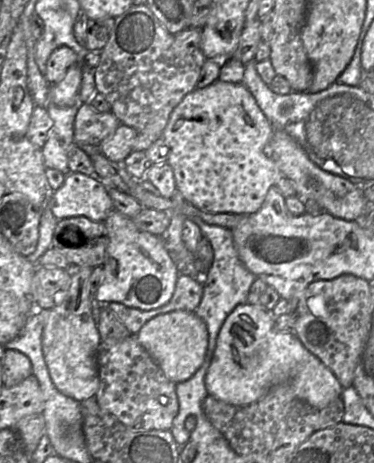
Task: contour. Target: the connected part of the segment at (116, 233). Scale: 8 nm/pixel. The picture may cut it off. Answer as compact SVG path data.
M113 209L104 221L108 245L102 265L105 276L93 299L100 306L112 302L140 310L152 310L169 302L175 291L178 269L167 252L163 239L140 231L132 219Z

